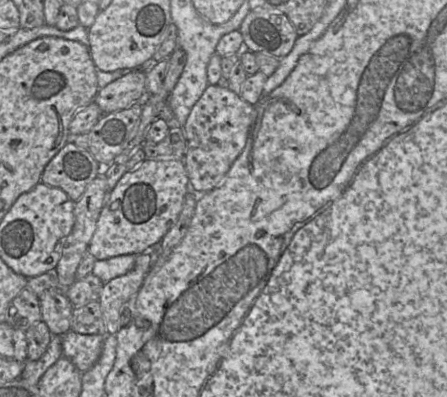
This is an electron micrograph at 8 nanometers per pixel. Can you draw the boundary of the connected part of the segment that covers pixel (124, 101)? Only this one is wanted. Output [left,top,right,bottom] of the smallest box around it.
[94,69,146,114]

